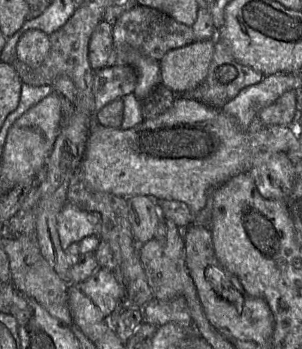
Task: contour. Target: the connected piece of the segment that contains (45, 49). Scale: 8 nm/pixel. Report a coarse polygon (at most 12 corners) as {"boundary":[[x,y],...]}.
{"boundary":[[28,30],[16,45],[16,59],[40,66],[50,51],[49,36]]}

